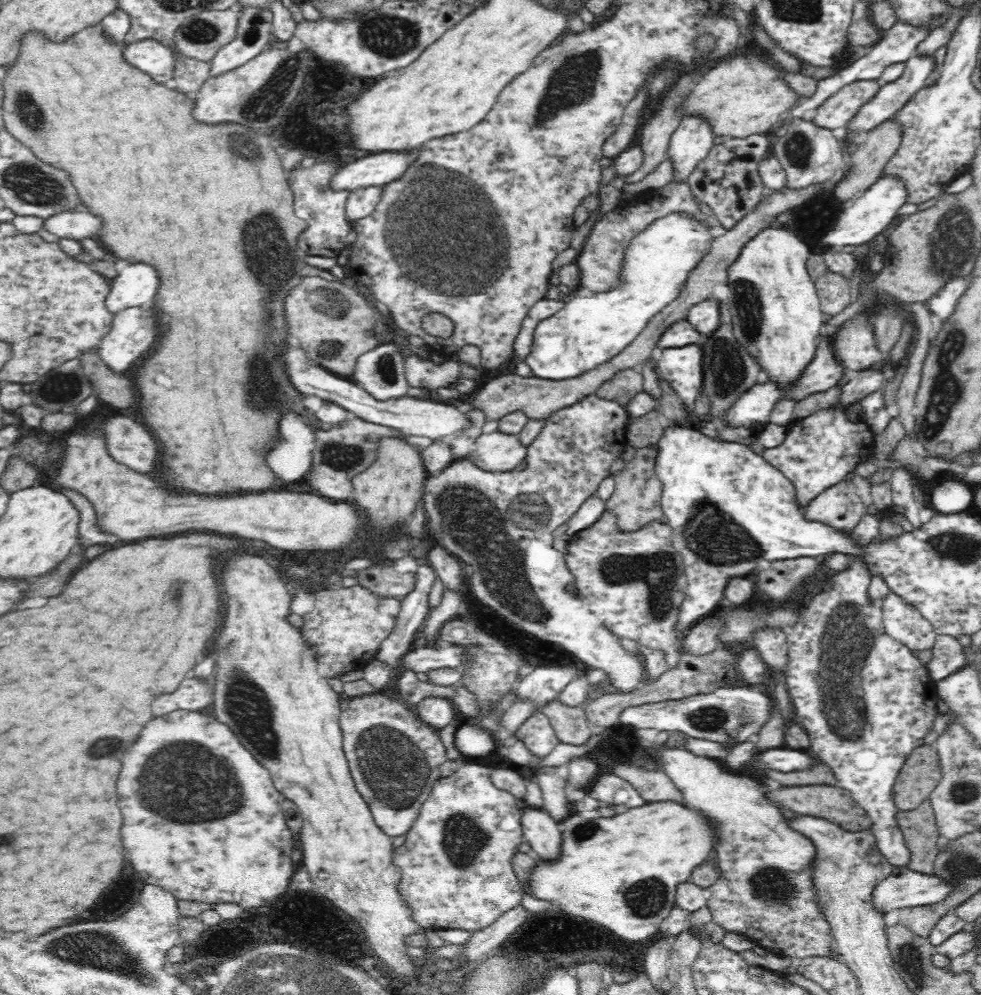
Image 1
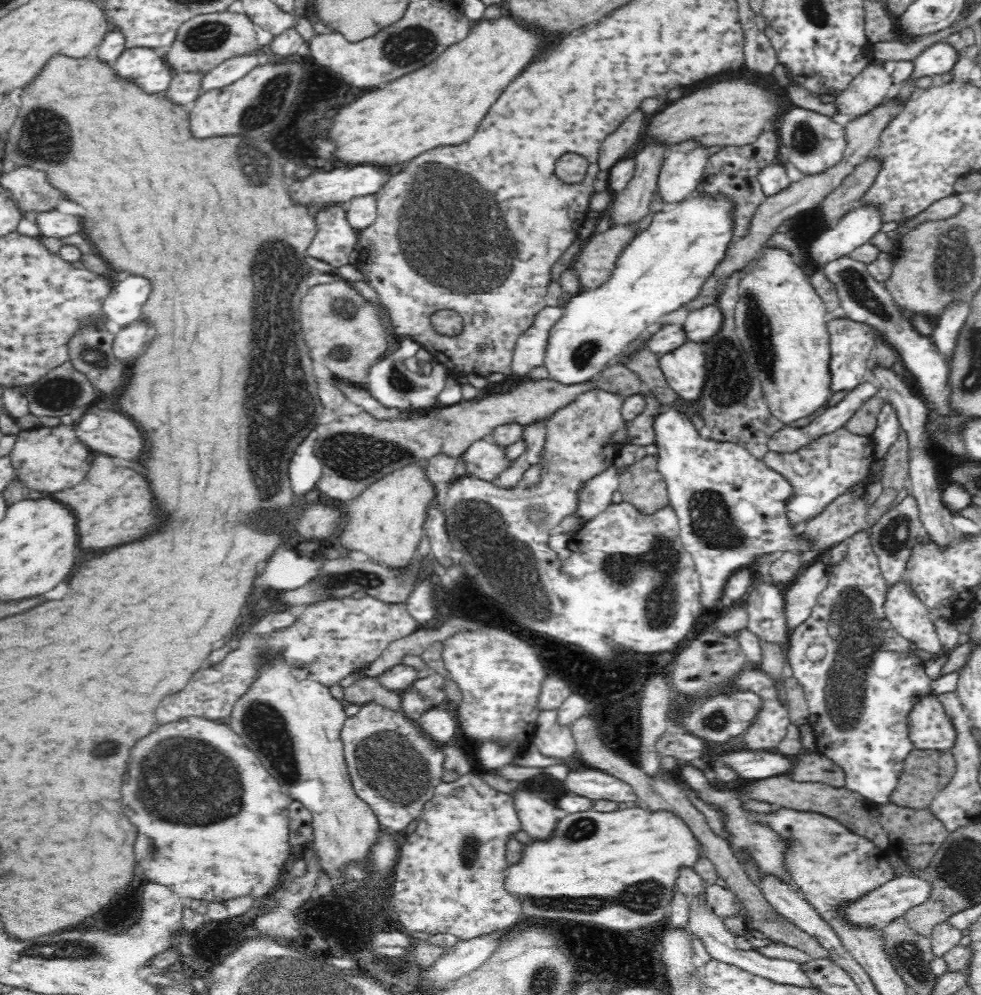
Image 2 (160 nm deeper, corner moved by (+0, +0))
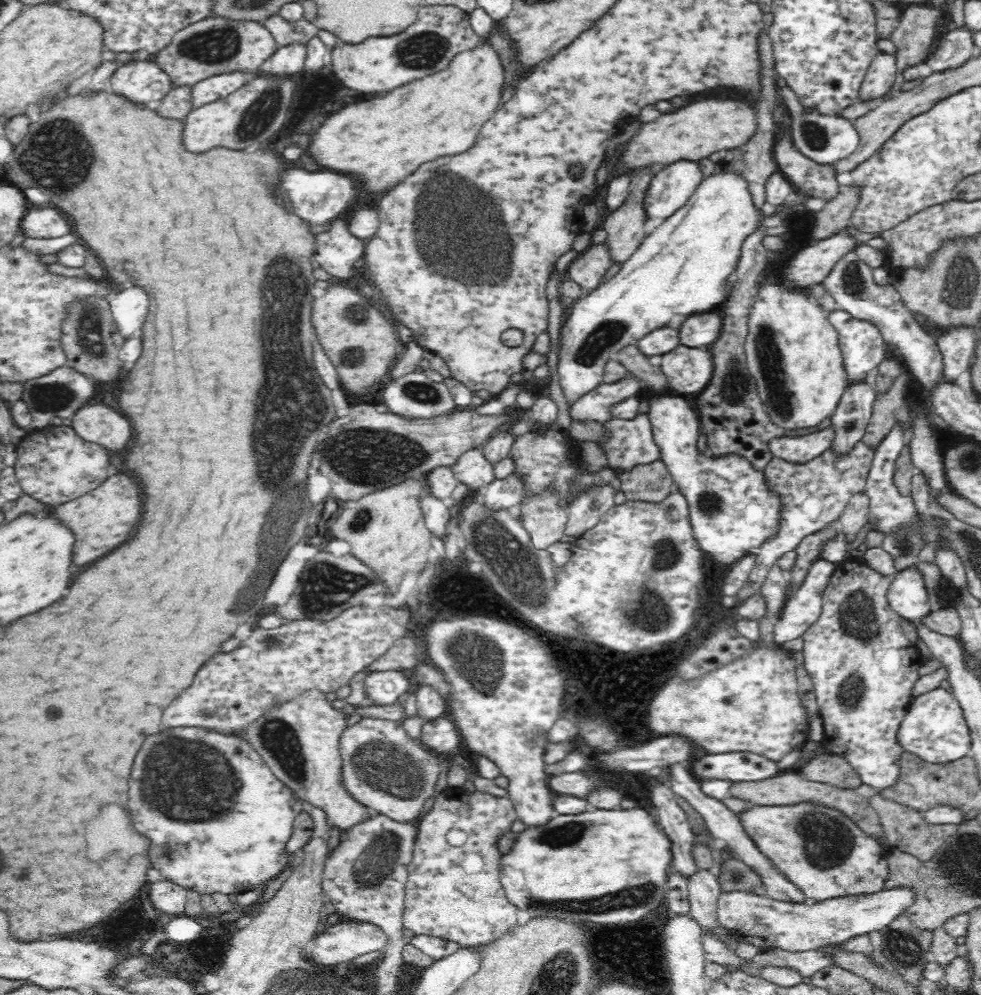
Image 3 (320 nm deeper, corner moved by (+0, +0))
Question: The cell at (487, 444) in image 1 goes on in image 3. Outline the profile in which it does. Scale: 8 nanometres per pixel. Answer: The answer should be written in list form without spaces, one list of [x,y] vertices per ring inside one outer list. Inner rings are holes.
[[[480,448],[467,450],[450,466],[454,478],[469,489],[482,490],[494,480],[494,465],[484,458]]]

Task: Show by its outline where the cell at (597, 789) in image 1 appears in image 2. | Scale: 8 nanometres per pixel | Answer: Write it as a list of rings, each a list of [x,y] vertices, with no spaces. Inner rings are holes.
[[[593,767],[571,770],[562,787],[590,800],[638,802],[634,790],[626,782]]]

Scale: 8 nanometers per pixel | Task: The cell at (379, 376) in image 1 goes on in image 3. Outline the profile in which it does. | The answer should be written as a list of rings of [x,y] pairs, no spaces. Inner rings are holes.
[[[417,370],[382,388],[382,400],[390,413],[406,419],[431,419],[460,408],[445,383],[433,382]]]

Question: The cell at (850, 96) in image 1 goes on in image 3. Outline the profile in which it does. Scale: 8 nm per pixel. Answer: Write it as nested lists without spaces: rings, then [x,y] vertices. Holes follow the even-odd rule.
[[[881,52],[874,60],[861,82],[859,90],[861,101],[878,100],[886,94],[896,80],[896,55]]]

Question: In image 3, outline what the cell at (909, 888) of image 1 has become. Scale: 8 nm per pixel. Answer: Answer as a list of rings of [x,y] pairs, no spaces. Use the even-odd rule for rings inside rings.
[[[908,886],[882,889],[872,894],[830,898],[822,902],[788,902],[756,893],[722,892],[717,900],[717,922],[720,932],[734,930],[740,934],[740,942],[753,944],[760,950],[818,950],[841,944],[852,937],[881,931],[905,914],[913,903],[914,891]]]

